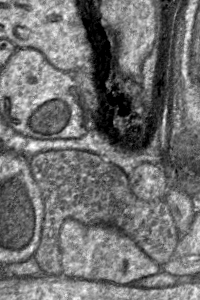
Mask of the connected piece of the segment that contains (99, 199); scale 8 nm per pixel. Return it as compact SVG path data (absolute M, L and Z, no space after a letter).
M75 149L37 153L29 160L29 166L44 203L40 244L33 255L44 274L62 274L59 233L66 218L86 225L117 227L161 266L174 256L180 235L164 198L153 201L137 198L130 189L128 176L120 167L92 152Z

